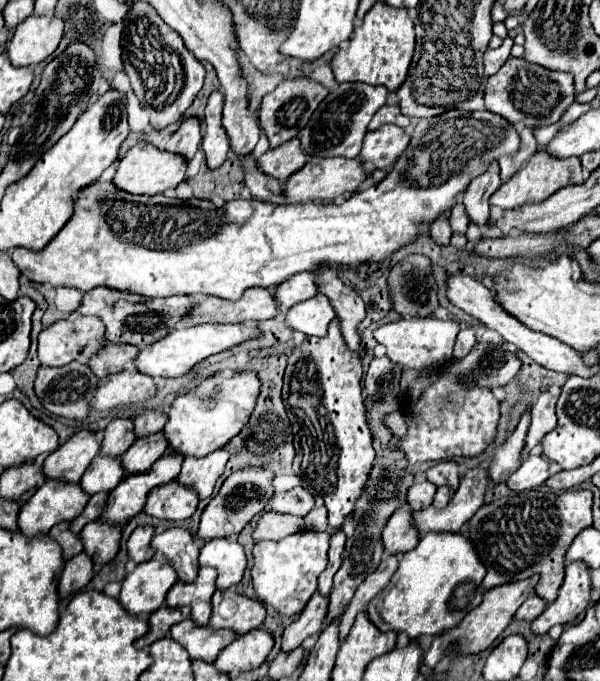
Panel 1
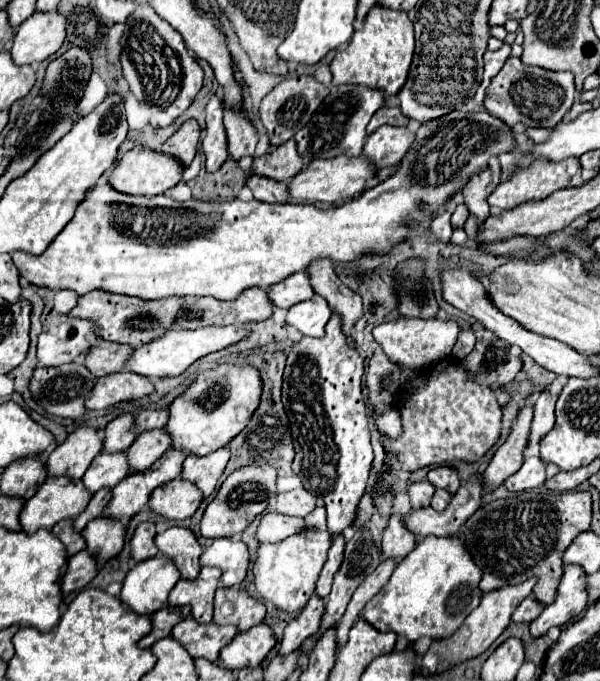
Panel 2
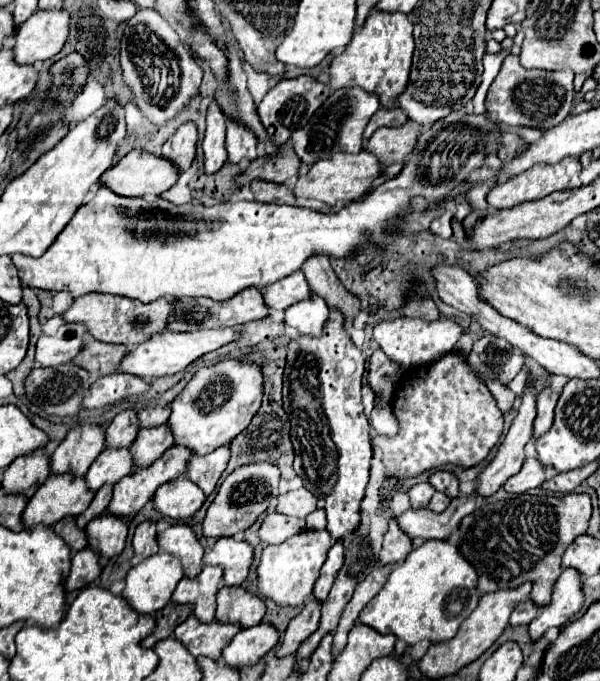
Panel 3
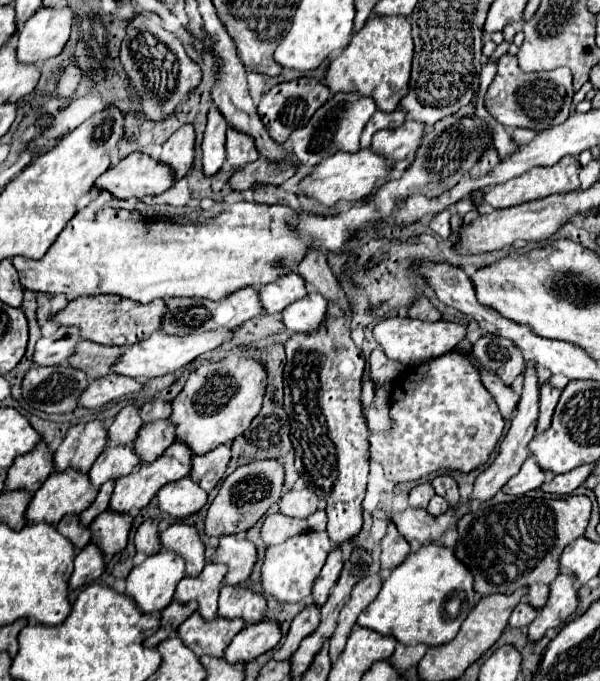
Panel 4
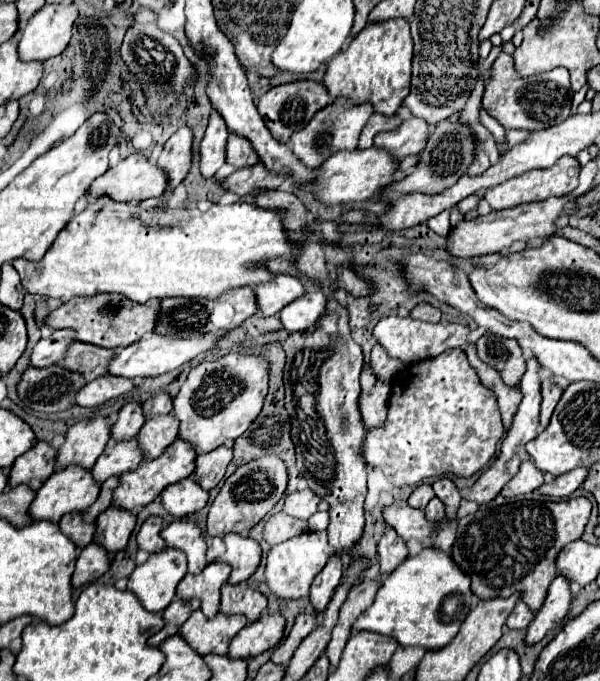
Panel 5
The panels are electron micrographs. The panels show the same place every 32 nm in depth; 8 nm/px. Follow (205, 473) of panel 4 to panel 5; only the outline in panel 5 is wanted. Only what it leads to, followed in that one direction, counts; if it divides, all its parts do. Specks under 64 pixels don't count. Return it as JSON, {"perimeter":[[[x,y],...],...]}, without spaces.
{"perimeter":[[[218,446],[216,450],[198,456],[196,472],[192,474],[192,478],[204,490],[212,490],[224,478],[224,472],[230,460],[232,460],[232,450],[228,446]]]}

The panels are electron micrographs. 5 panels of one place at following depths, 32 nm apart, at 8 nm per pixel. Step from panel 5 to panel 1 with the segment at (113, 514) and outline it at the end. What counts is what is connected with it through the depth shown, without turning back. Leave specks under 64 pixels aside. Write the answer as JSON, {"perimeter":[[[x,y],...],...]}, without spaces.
{"perimeter":[[[94,520],[84,526],[80,538],[84,540],[84,552],[92,556],[96,566],[102,566],[108,564],[120,550],[122,524],[106,524],[102,520]]]}

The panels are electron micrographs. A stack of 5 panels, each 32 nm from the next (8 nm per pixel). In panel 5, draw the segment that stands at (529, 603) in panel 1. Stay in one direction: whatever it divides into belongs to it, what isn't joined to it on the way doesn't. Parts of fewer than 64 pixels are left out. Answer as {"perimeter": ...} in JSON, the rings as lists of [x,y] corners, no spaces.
{"perimeter":[[[518,602],[518,604],[514,606],[514,610],[512,610],[512,614],[508,616],[506,626],[508,626],[510,630],[524,630],[524,628],[530,624],[532,616],[534,616],[534,612],[530,612],[524,602]]]}

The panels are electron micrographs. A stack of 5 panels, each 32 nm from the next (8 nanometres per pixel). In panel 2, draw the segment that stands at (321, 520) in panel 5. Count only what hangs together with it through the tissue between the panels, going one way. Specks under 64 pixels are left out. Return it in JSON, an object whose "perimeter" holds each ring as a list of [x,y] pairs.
{"perimeter":[[[316,508],[316,510],[312,510],[304,520],[306,520],[306,528],[326,530],[326,512],[324,512],[324,508]]]}

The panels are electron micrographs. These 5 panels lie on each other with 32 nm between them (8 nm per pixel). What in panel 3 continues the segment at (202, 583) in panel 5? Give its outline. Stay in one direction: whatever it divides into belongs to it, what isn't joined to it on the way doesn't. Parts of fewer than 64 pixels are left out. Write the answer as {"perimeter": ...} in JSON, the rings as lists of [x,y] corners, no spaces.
{"perimeter":[[[204,566],[204,570],[196,578],[182,578],[172,594],[172,602],[194,604],[194,614],[204,622],[212,622],[222,574],[222,566]]]}

